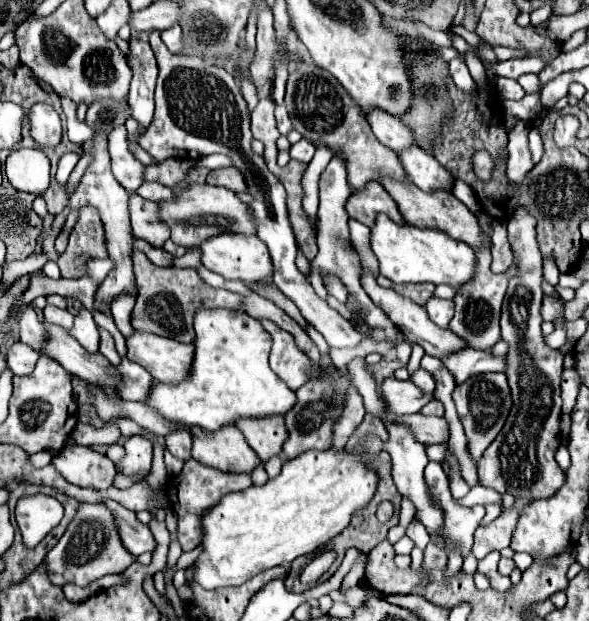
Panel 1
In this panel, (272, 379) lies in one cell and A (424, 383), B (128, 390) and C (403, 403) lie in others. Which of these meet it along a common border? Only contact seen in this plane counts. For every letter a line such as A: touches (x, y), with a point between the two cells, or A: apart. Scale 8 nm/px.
A: apart
B: touches (149, 391)
C: apart

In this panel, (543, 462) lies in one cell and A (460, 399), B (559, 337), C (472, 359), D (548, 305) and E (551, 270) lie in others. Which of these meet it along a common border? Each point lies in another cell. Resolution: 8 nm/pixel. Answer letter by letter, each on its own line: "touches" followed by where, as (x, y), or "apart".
A: touches (492, 440)
B: touches (549, 345)
C: touches (505, 364)
D: touches (540, 308)
E: touches (542, 267)

